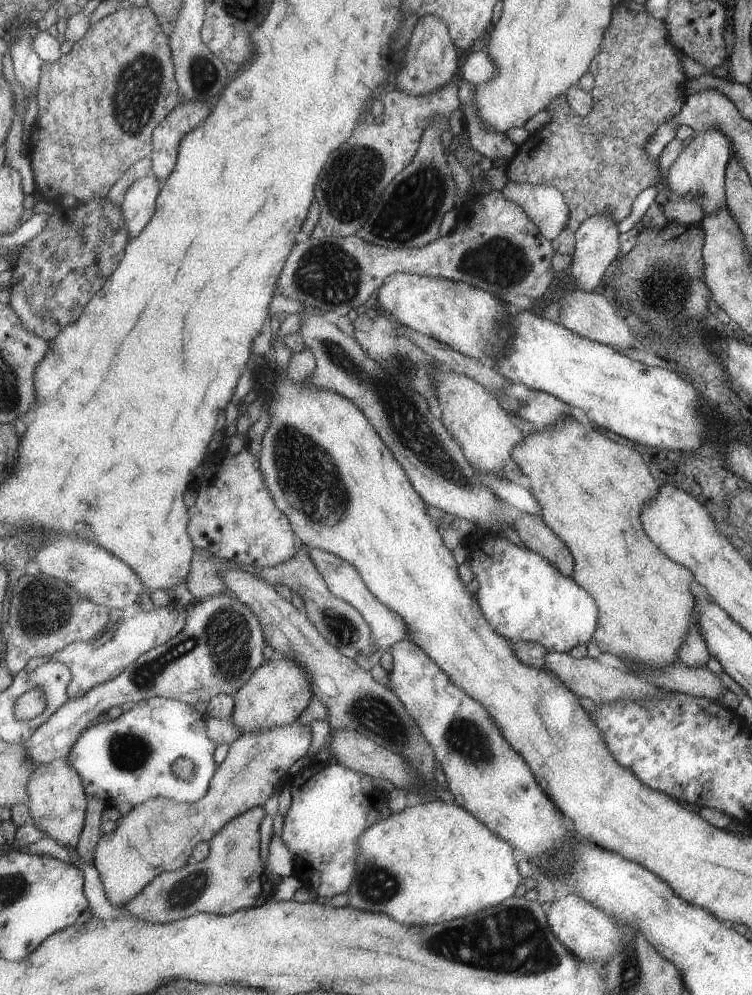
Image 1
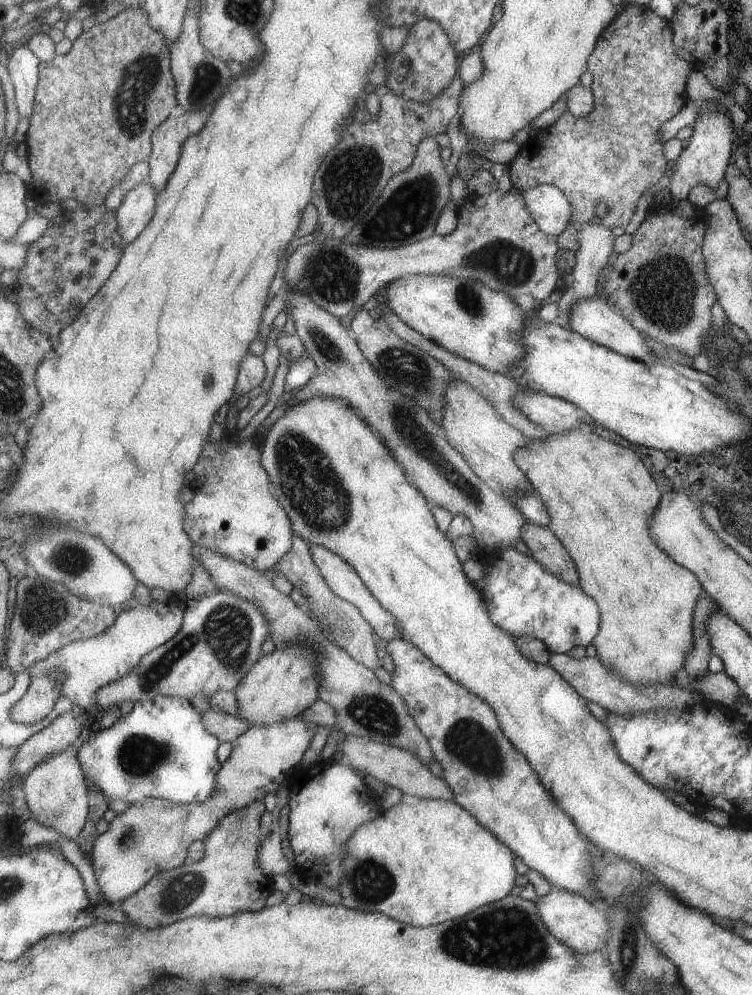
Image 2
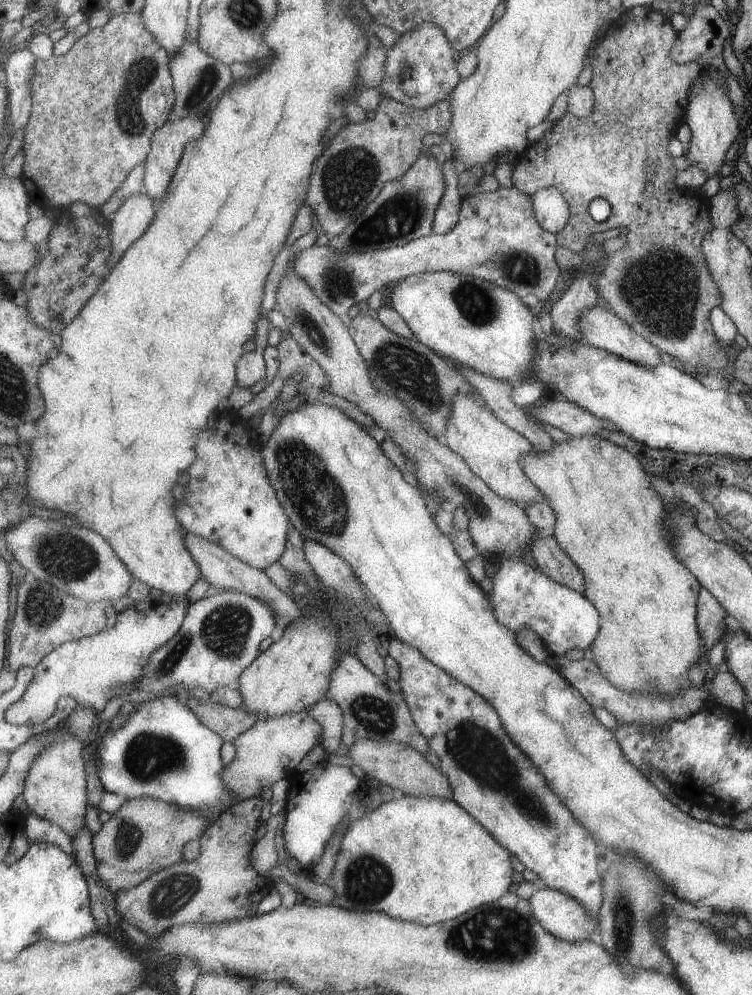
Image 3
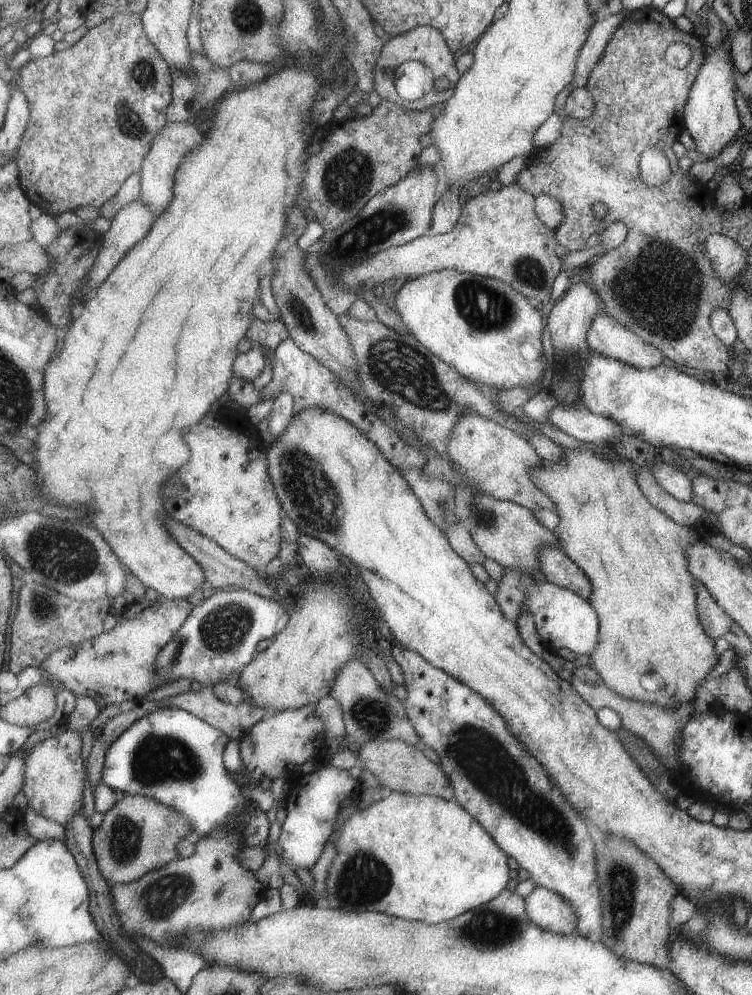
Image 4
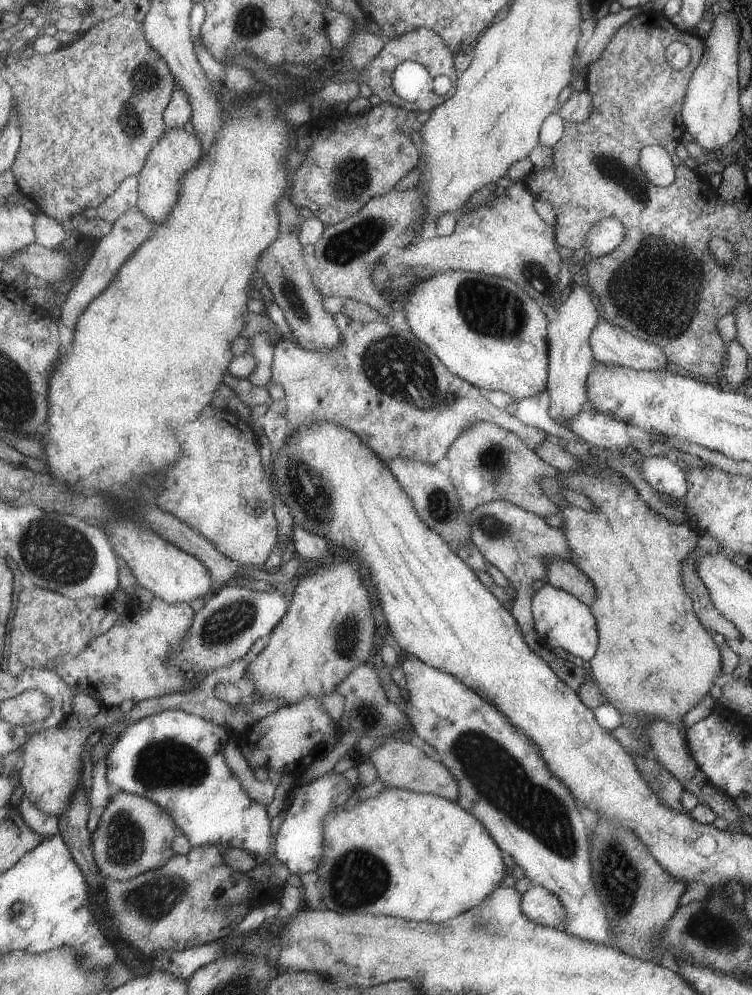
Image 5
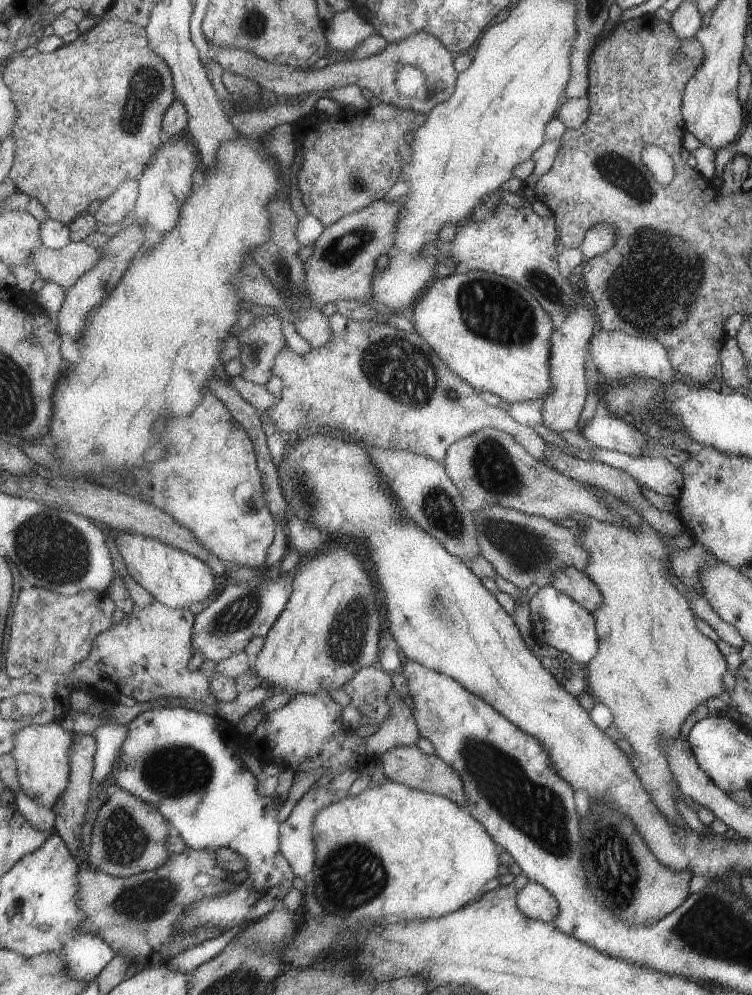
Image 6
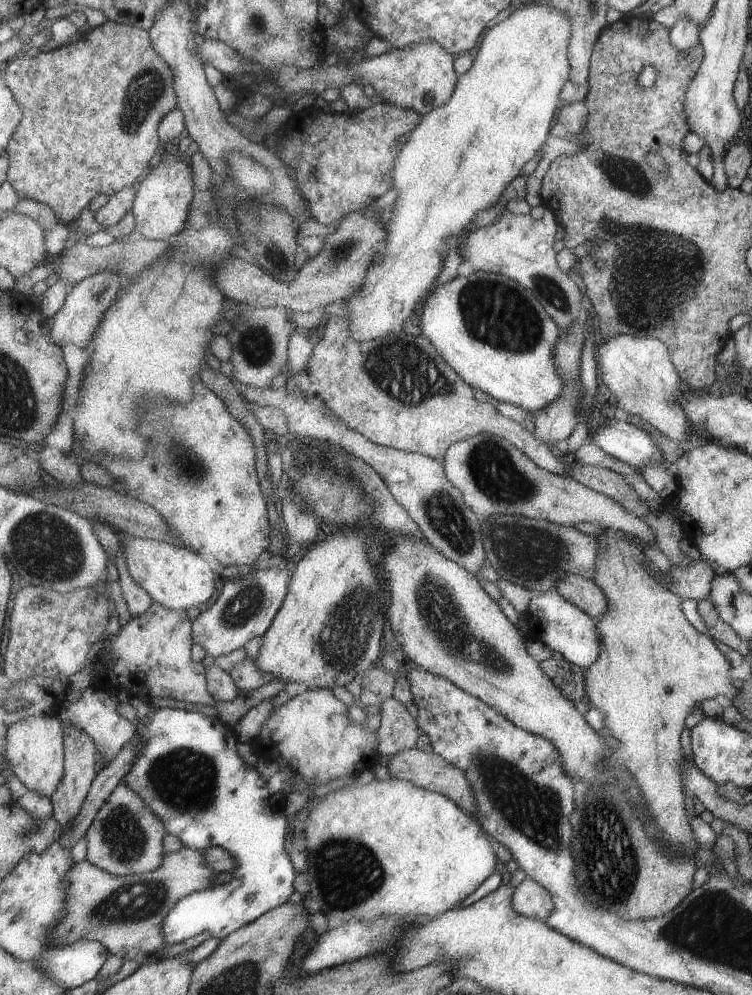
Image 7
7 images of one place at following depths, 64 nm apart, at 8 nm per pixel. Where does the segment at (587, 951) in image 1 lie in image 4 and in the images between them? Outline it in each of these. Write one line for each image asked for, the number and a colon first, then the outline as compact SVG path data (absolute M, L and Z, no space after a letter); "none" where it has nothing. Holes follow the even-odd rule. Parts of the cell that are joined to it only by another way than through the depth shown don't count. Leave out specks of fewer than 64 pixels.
2: M553 890L545 896L539 896L537 900L539 914L547 928L567 946L579 950L579 954L591 954L595 950L601 950L607 942L607 932L611 932L611 924L607 922L605 910L601 906L591 904L585 900L581 894L575 892L565 892L565 890Z
3: M543 886L531 900L531 912L547 928L551 934L563 940L579 942L589 940L587 936L593 932L595 922L589 918L587 910L569 896L567 892L559 892Z
4: M537 888L525 900L527 912L535 924L563 936L573 936L577 932L577 912L559 892Z

